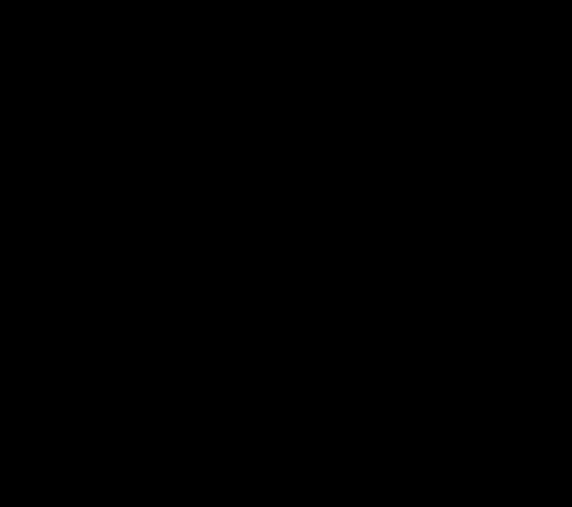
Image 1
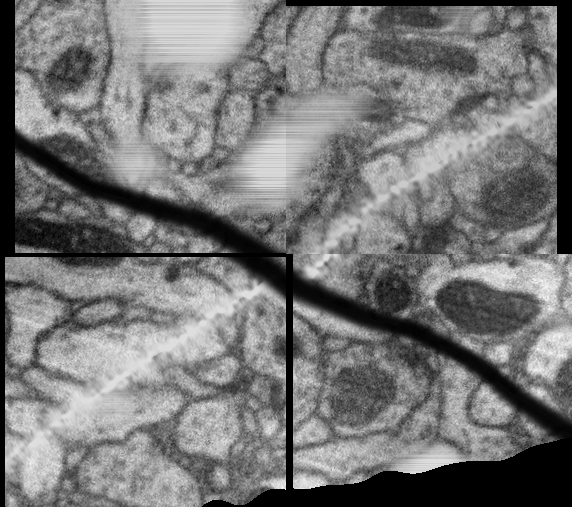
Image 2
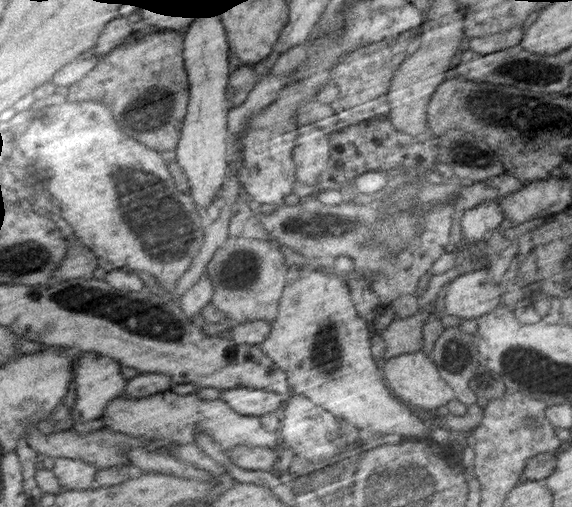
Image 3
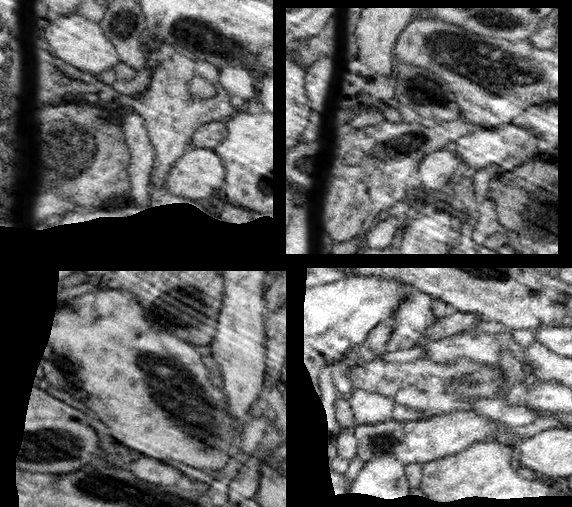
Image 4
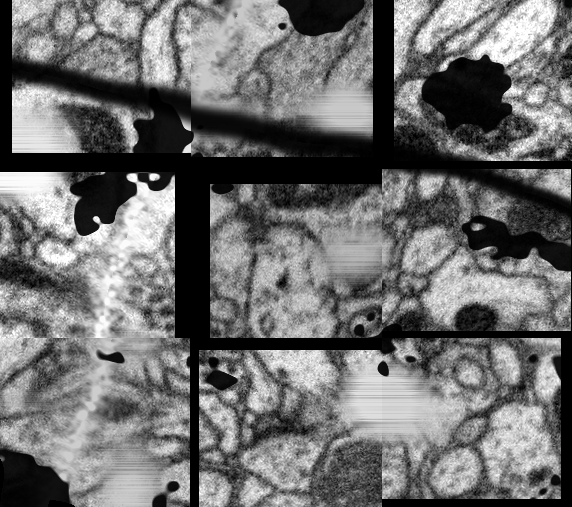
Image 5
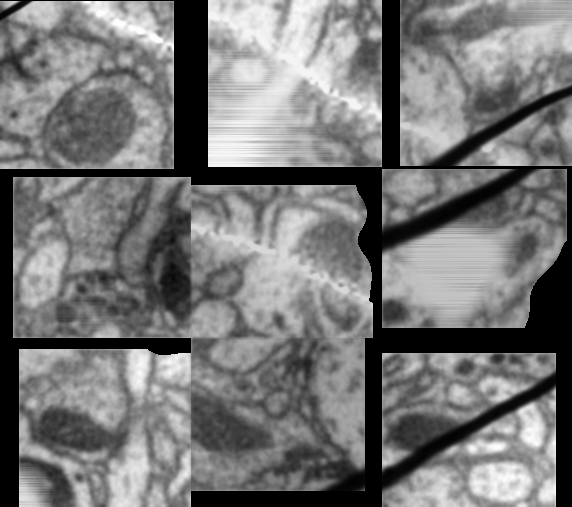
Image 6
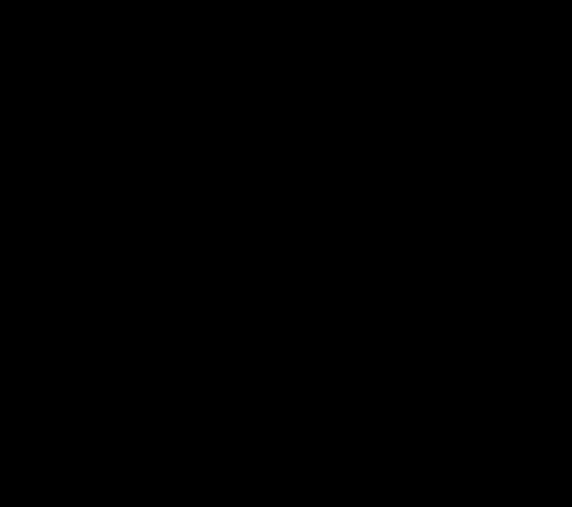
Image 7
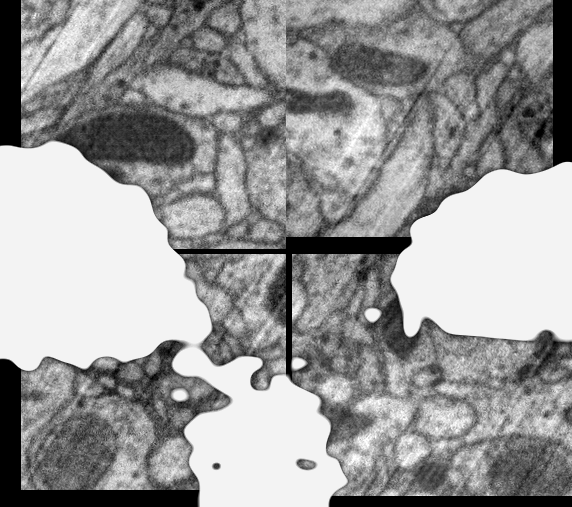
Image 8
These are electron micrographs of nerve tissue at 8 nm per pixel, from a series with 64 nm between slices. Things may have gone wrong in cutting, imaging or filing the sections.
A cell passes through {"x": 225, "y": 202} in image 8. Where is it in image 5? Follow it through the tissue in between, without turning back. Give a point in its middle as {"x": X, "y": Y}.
{"x": 223, "y": 417}

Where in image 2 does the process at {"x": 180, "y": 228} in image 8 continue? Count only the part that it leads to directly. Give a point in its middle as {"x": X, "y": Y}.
{"x": 209, "y": 428}

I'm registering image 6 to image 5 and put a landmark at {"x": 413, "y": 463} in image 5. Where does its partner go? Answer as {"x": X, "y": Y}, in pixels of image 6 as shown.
{"x": 167, "y": 132}

